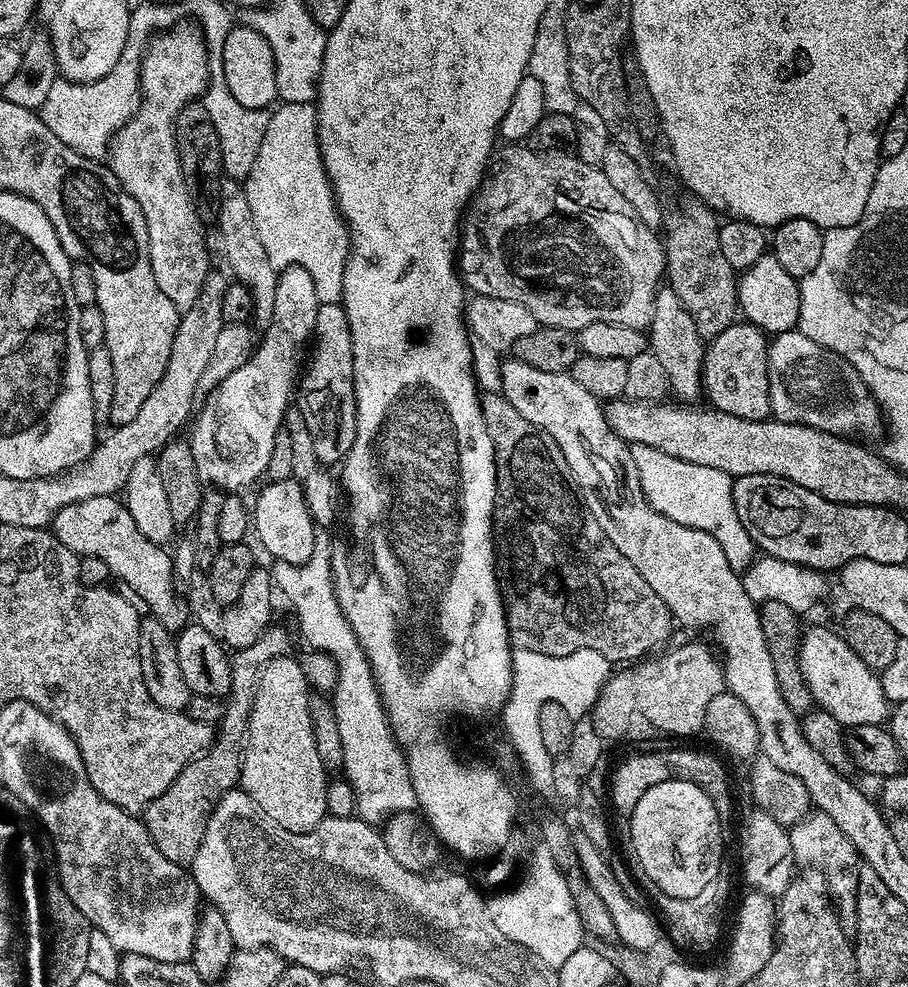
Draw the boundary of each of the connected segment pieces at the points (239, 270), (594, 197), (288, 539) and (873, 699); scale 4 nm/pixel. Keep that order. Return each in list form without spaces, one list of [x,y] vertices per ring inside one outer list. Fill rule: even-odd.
[[[225,179],[221,183],[219,218],[216,223],[222,238],[222,250],[226,262],[232,270],[231,275],[251,292],[253,323],[257,329],[268,328],[274,312],[274,293],[277,290],[278,270],[272,266],[266,255],[253,223],[246,194],[235,180]],[[235,275],[235,276],[234,276]],[[257,324],[257,325],[256,325]]]
[[[512,142],[502,148],[498,152],[500,165],[497,166],[496,173],[494,168],[491,174],[485,175],[474,197],[474,203],[467,209],[462,220],[462,239],[458,244],[458,271],[461,281],[475,295],[510,298],[514,302],[522,302],[522,306],[526,306],[526,310],[534,314],[537,325],[546,328],[561,328],[575,334],[582,326],[590,326],[590,322],[614,322],[618,326],[647,329],[652,323],[654,298],[666,276],[663,239],[659,235],[656,237],[657,233],[648,228],[642,218],[638,218],[634,206],[630,206],[630,202],[626,202],[626,198],[622,198],[622,194],[614,190],[613,184],[597,165],[582,162],[579,156],[568,150],[537,150],[520,142]]]
[[[294,478],[269,481],[265,485],[257,496],[255,504],[254,502],[252,504],[255,536],[257,534],[261,544],[272,555],[273,559],[290,562],[291,564],[305,564],[312,557],[313,550],[318,546],[318,540],[316,540],[316,531],[318,530],[315,521],[309,514],[309,508],[306,506],[304,489],[299,481]]]
[[[812,628],[809,632],[807,629],[803,633],[799,649],[799,673],[815,703],[823,711],[834,714],[834,718],[838,718],[840,724],[853,728],[867,724],[884,724],[889,719],[890,705],[880,685],[879,675],[873,669],[868,668],[866,662],[858,658],[858,654],[854,654],[854,650],[844,641],[839,631],[831,632],[828,628]]]

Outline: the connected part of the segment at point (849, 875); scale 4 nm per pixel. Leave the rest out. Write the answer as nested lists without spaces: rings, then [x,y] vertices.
[[[821,812],[809,813],[799,823],[793,825],[789,832],[791,834],[791,849],[794,851],[797,867],[813,870],[824,877],[824,883],[829,888],[841,923],[846,926],[853,925],[857,914],[857,880],[860,869],[857,848],[834,823],[834,820]]]

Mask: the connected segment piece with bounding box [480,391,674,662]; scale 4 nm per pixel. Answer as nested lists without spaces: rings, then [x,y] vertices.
[[[485,391],[480,397],[480,405],[482,406],[482,416],[486,418],[486,430],[490,430],[490,438],[494,442],[496,451],[498,544],[502,549],[503,559],[505,556],[512,563],[512,589],[507,589],[506,592],[506,611],[508,613],[508,638],[512,641],[513,649],[525,648],[534,650],[538,654],[550,654],[551,656],[565,656],[574,654],[578,650],[594,650],[605,656],[610,662],[616,662],[616,660],[636,662],[663,649],[669,643],[667,640],[672,636],[672,624],[674,625],[672,611],[666,606],[666,602],[662,602],[662,598],[658,598],[658,594],[654,594],[654,590],[650,590],[646,578],[642,578],[642,574],[638,574],[638,570],[634,570],[630,558],[626,558],[626,554],[622,554],[622,550],[618,550],[618,546],[614,546],[614,542],[610,542],[610,538],[602,530],[600,523],[592,515],[586,515],[585,505],[574,487],[572,471],[566,466],[566,458],[562,458],[562,450],[558,450],[554,438],[550,438],[550,434],[538,430],[538,426],[526,422],[526,418],[522,418],[522,414],[518,414],[518,410],[514,410],[514,406],[510,406],[508,399],[499,391]]]

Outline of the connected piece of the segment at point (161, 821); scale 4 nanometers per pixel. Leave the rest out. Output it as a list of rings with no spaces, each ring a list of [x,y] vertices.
[[[269,626],[250,646],[231,653],[232,685],[224,705],[224,717],[214,732],[214,743],[193,763],[188,764],[174,778],[174,782],[158,798],[149,802],[142,813],[142,819],[152,845],[170,862],[190,866],[198,854],[198,846],[202,846],[202,838],[206,834],[206,822],[220,797],[233,791],[239,785],[240,771],[244,755],[250,742],[250,718],[252,704],[256,700],[256,687],[261,670],[274,658],[289,655],[292,649],[292,636],[284,628]]]

